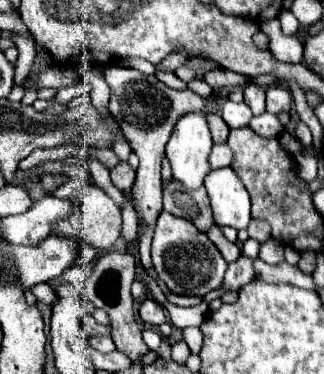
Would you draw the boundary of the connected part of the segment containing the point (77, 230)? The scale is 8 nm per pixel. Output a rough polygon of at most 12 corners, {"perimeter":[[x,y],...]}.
{"perimeter":[[96,185],[54,233],[98,249],[120,237],[120,207]]}

